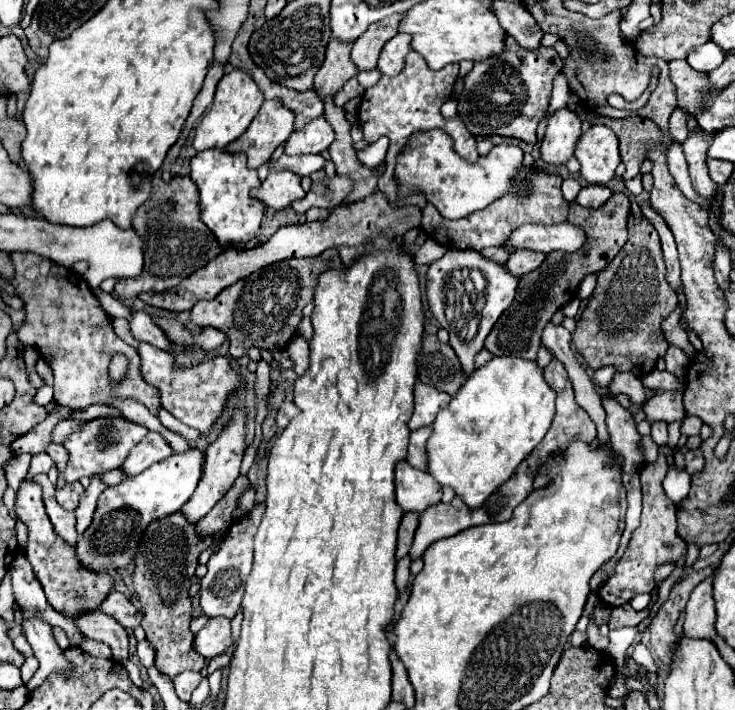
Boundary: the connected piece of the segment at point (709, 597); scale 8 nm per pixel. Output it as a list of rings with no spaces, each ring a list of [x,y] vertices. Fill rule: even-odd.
[[[713,576],[705,578],[693,592],[685,608],[683,634],[691,638],[715,640],[715,602],[713,602]]]

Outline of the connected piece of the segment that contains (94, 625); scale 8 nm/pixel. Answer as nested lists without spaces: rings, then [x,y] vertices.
[[[97,610],[77,618],[75,624],[87,638],[109,644],[115,660],[129,658],[129,634],[117,620],[111,620],[111,616]]]

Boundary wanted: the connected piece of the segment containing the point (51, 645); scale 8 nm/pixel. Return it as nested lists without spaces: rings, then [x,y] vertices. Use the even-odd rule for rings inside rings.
[[[31,618],[23,622],[23,632],[27,636],[27,642],[33,648],[35,658],[39,660],[39,670],[25,684],[27,690],[37,688],[51,672],[63,672],[63,676],[71,674],[71,662],[63,656],[63,650],[57,646],[49,624],[41,622],[39,618]]]

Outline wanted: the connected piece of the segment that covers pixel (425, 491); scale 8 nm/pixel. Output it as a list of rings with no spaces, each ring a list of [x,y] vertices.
[[[399,462],[395,470],[397,504],[405,512],[423,512],[429,506],[441,502],[441,486],[431,474],[411,468],[407,462]]]

